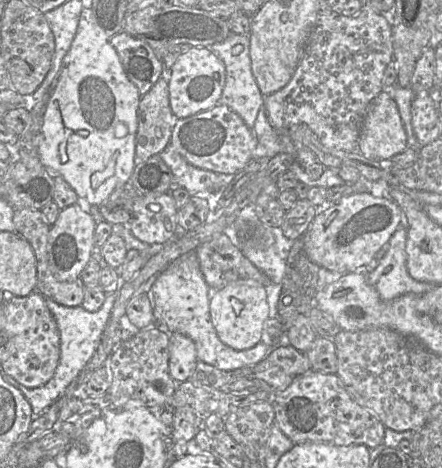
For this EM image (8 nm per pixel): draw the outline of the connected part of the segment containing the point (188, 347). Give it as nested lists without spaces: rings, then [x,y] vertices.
[[[170,334],[169,373],[178,384],[189,378],[197,361],[194,342],[186,335]]]

